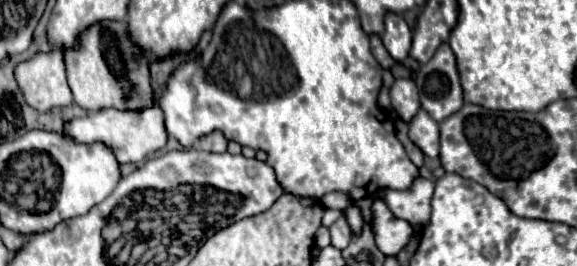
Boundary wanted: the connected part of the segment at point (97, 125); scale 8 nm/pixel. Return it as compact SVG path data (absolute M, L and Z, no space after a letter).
M156 95L156 105L152 109L144 109L140 113L120 113L116 109L102 109L100 113L88 113L84 117L74 117L64 123L62 133L70 137L74 143L104 143L112 149L116 161L120 165L124 163L136 163L142 161L146 155L162 149L166 145L168 133L164 129L164 117L158 107L160 95Z

